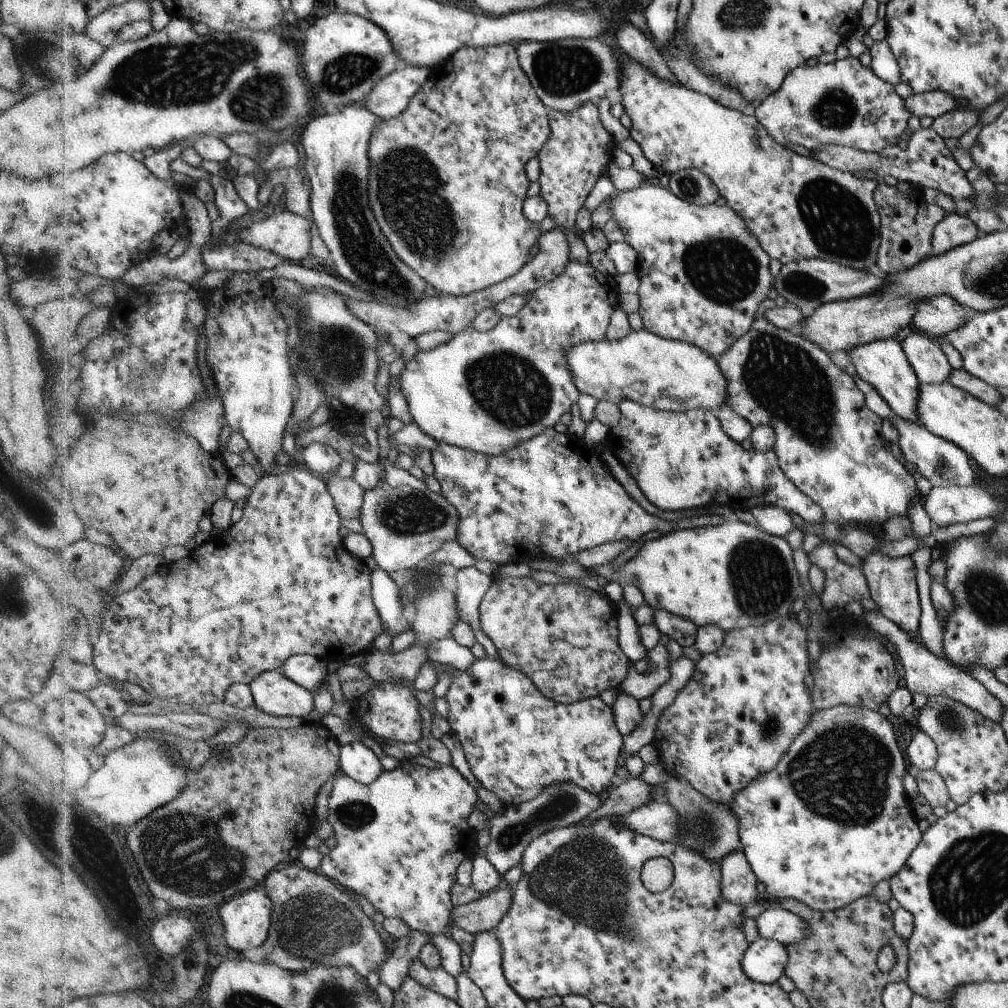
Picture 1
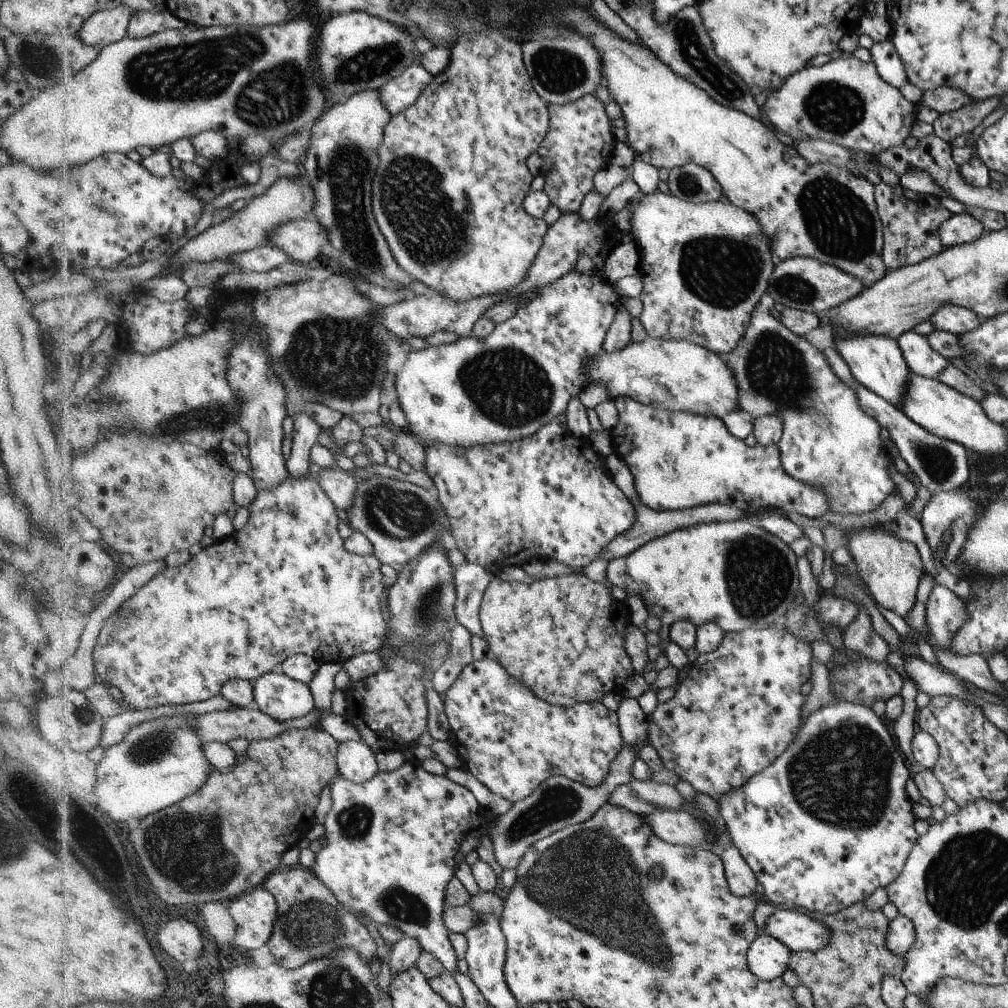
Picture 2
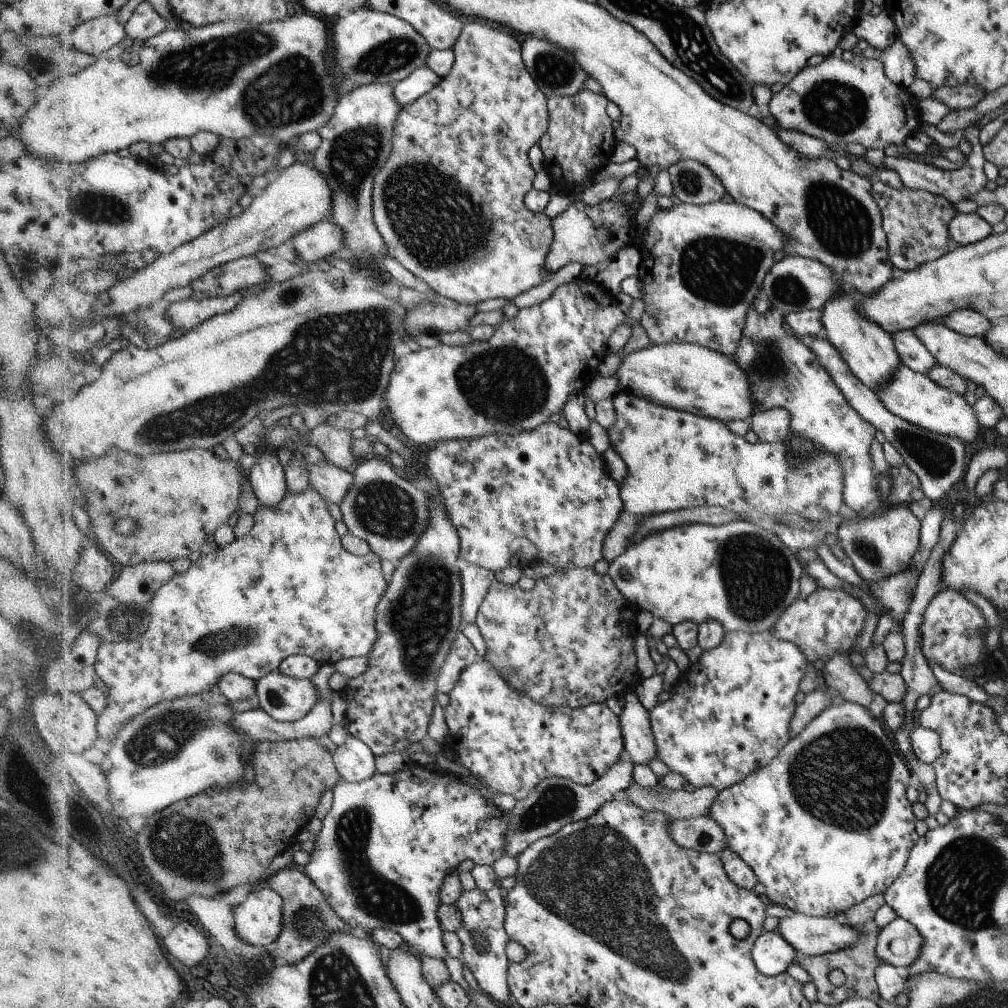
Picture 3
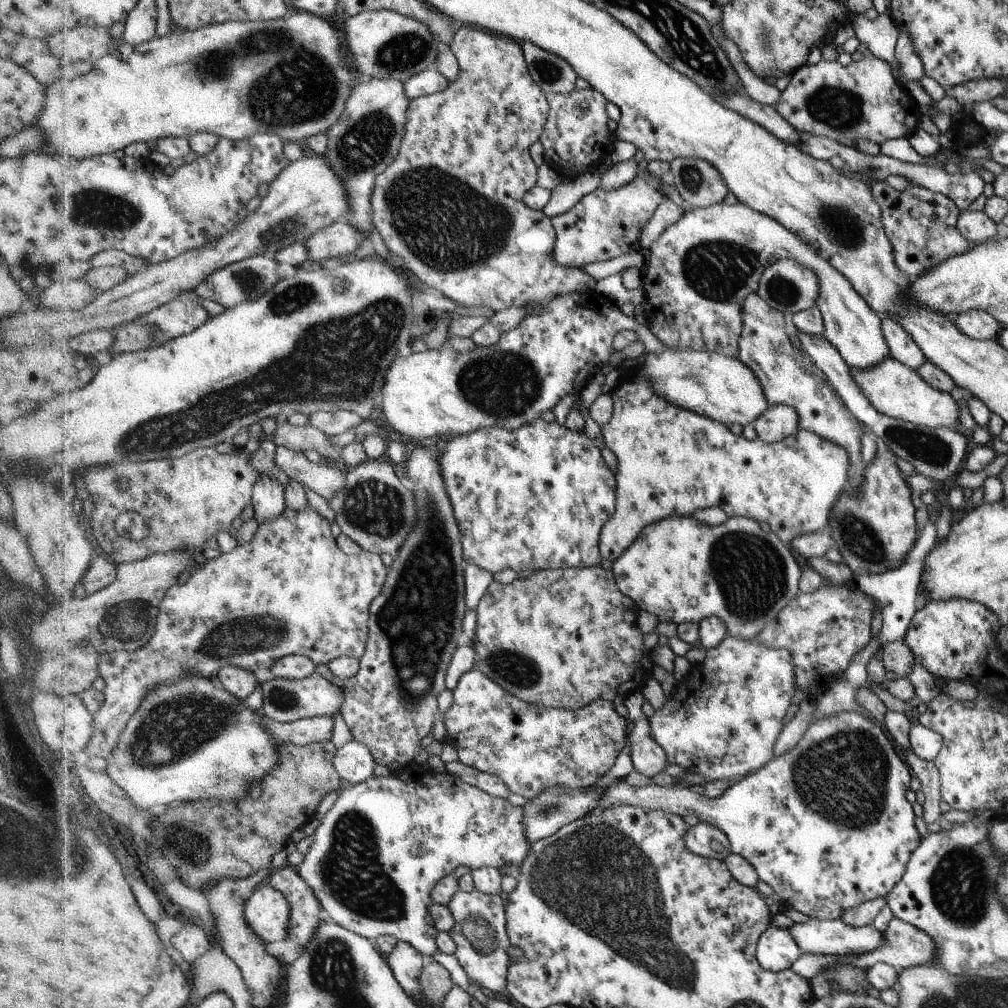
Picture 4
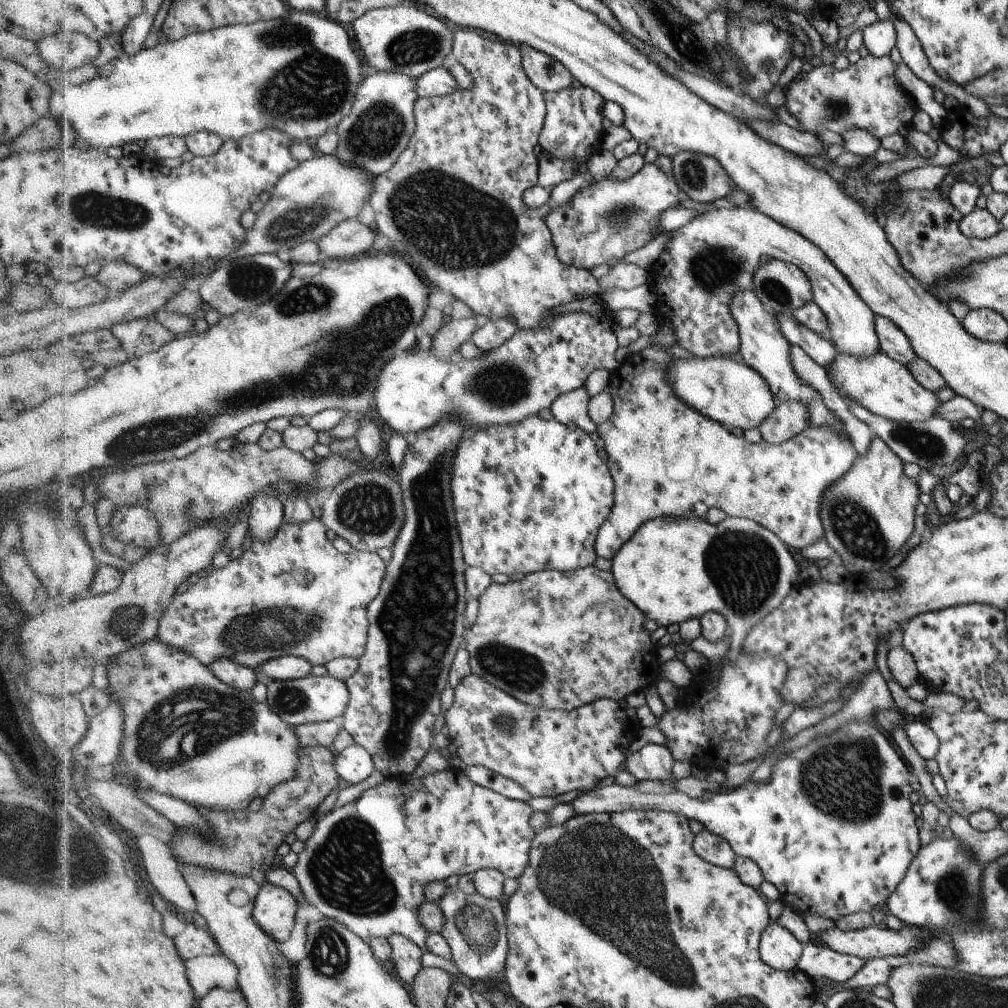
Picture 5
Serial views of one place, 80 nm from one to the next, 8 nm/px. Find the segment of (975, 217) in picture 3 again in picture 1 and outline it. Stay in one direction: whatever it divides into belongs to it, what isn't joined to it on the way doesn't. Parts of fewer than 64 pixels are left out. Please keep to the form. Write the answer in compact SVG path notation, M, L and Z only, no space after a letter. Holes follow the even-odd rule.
M958 212L947 215L934 230L934 249L931 254L939 255L967 245L978 238L979 232L979 227L966 215Z

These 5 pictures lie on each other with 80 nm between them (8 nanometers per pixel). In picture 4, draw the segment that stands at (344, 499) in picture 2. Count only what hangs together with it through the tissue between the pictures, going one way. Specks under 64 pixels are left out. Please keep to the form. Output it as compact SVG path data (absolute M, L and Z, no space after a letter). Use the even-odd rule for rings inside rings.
M279 446L276 458L277 466L284 470L290 479L300 481L326 500L340 490L345 483L345 468L338 467L326 459L319 463L308 460L303 451Z

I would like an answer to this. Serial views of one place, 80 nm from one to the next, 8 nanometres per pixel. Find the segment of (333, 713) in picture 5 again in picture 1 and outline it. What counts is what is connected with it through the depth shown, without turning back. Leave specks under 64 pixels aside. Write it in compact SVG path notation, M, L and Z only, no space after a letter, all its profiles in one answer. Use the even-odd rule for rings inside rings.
M283 670L264 673L251 685L257 708L272 716L299 716L299 718L304 718L314 708L314 693L291 679Z

